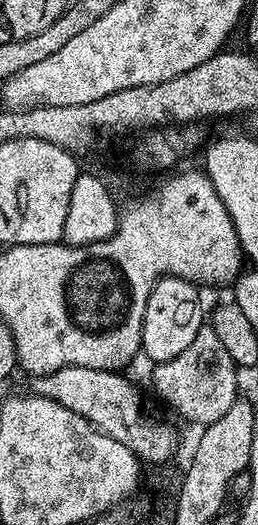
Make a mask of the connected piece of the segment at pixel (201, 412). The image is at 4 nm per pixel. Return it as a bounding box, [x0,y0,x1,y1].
[153,325,239,427]

